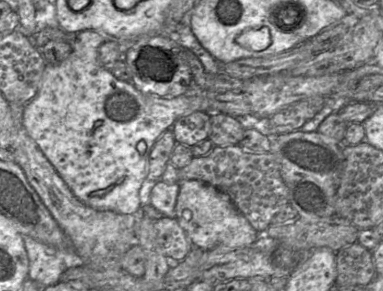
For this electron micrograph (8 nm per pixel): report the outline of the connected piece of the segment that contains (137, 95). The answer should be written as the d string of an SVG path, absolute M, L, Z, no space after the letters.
M95 30L73 35L70 55L59 64L47 64L36 96L23 110L23 126L72 193L86 205L120 214L141 211L139 192L147 177L149 154L157 139L172 128L177 119L196 111L219 113L210 109L205 91L192 87L183 95L168 99L144 94L132 82L117 79L102 67L98 49L107 39Z

